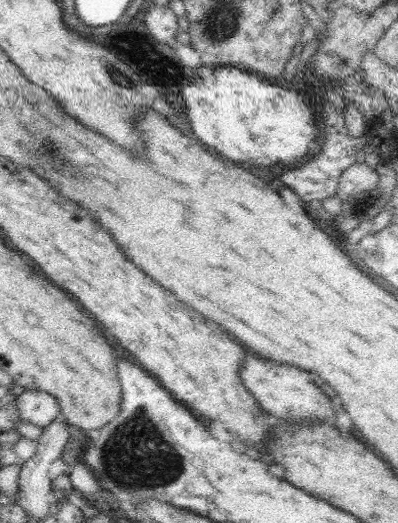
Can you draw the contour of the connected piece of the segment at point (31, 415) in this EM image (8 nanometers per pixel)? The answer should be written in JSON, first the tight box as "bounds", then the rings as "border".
{"bounds":[16,389,61,428],"border":[[[25,389],[18,396],[16,406],[23,421],[41,428],[61,418],[58,399],[48,392]]]}

